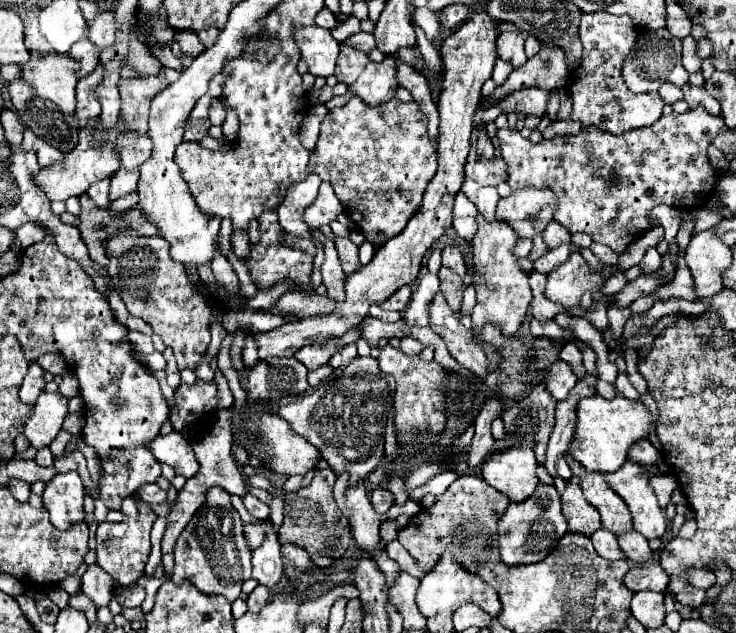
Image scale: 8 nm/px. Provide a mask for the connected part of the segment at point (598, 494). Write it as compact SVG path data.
M566 456L566 462L568 462L572 474L580 478L580 488L584 492L584 498L600 512L602 528L608 528L616 536L620 532L634 530L628 506L616 492L612 492L612 488L604 482L604 476L598 472L588 472L572 456Z

